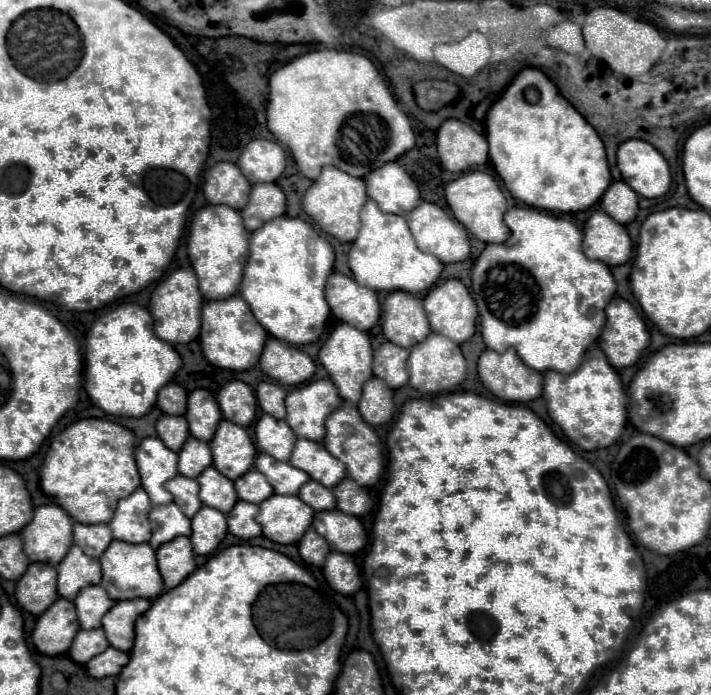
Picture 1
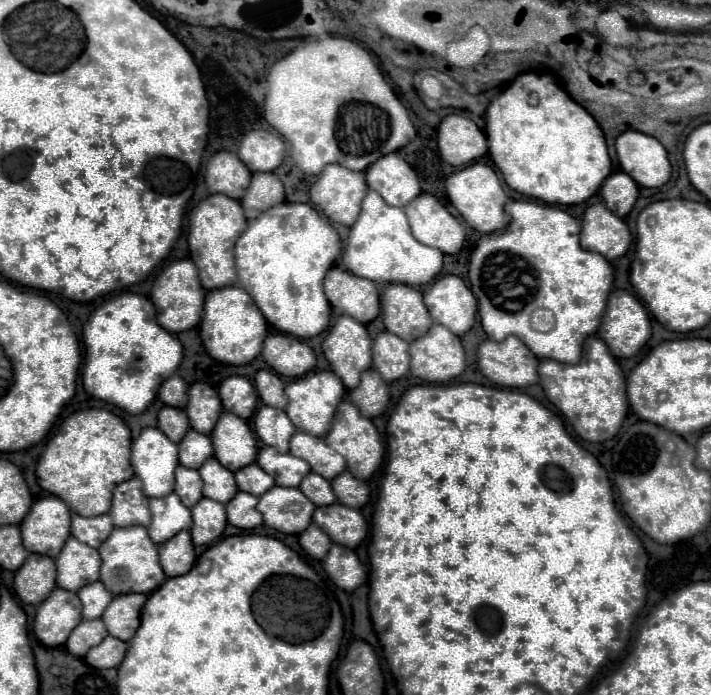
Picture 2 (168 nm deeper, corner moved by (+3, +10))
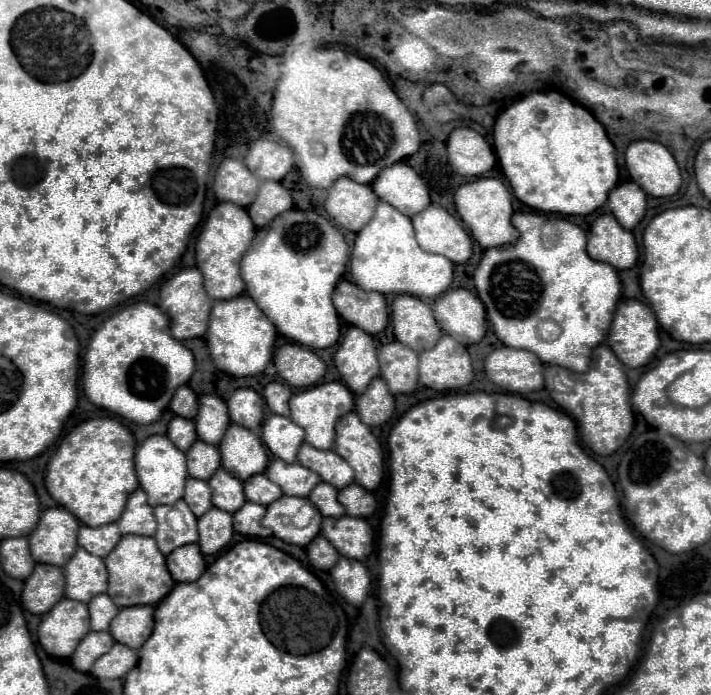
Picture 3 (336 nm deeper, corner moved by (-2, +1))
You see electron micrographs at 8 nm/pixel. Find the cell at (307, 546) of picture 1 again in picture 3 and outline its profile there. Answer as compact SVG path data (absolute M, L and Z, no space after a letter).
M317 536L309 546L307 546L307 556L309 556L309 562L315 566L315 568L319 568L319 570L329 570L335 562L337 562L337 558L339 558L339 554L337 554L337 550L331 546L331 542L327 540L327 538L323 538L323 536Z

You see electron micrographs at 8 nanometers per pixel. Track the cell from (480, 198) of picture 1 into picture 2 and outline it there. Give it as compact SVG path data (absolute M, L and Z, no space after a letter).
M474 163L474 165L468 165L468 167L452 173L446 179L446 193L448 193L450 203L466 219L466 223L480 233L494 233L494 231L506 229L508 223L512 221L512 217L508 217L508 213L504 213L506 193L502 189L498 173L484 163Z

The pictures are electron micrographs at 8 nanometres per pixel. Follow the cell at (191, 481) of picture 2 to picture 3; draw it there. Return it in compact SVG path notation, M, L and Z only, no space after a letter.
M187 478L183 500L187 502L187 506L191 508L193 514L199 514L199 516L205 514L211 508L211 490L209 490L209 484L205 480Z

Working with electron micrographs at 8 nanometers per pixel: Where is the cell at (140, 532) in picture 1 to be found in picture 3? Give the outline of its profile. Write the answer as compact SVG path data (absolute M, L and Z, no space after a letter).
M141 488L129 496L121 518L117 520L117 526L121 534L141 534L141 536L155 534L157 522L153 516L153 508L147 504L147 496Z

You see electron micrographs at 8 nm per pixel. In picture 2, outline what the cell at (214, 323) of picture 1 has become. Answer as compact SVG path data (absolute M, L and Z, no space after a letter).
M224 287L210 291L203 307L200 337L210 357L228 365L246 365L256 359L262 349L262 341L268 333L268 323L256 303L242 287Z

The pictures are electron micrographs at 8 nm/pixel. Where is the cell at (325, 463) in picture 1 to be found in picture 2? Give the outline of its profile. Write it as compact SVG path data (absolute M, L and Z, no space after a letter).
M294 433L290 439L290 453L310 463L312 471L322 475L324 479L334 479L346 469L344 457L326 445L322 437L314 437L308 433Z

